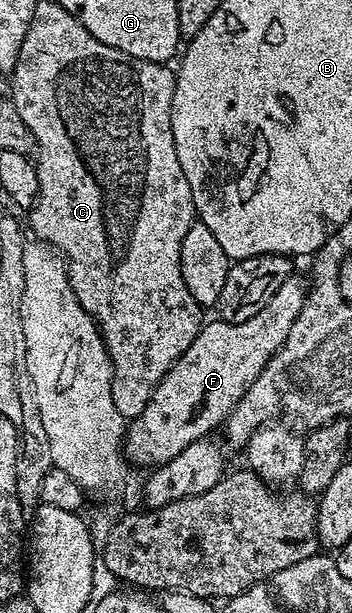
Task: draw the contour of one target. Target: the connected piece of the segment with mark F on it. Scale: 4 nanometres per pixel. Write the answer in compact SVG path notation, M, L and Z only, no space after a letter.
M294 273L279 285L275 297L255 313L255 317L250 317L248 321L242 323L223 323L220 321L206 322L201 331L191 341L191 345L181 354L179 361L166 375L161 378L159 385L153 390L151 401L147 401L147 409L139 413L137 419L128 424L125 432L125 441L123 444L123 455L126 460L133 463L149 463L148 465L160 465L191 445L194 441L208 436L211 429L220 428L233 412L233 407L247 393L247 389L263 373L267 361L287 341L287 333L291 325L295 325L295 317L305 304L305 293L307 290L306 280L299 277L300 274Z

